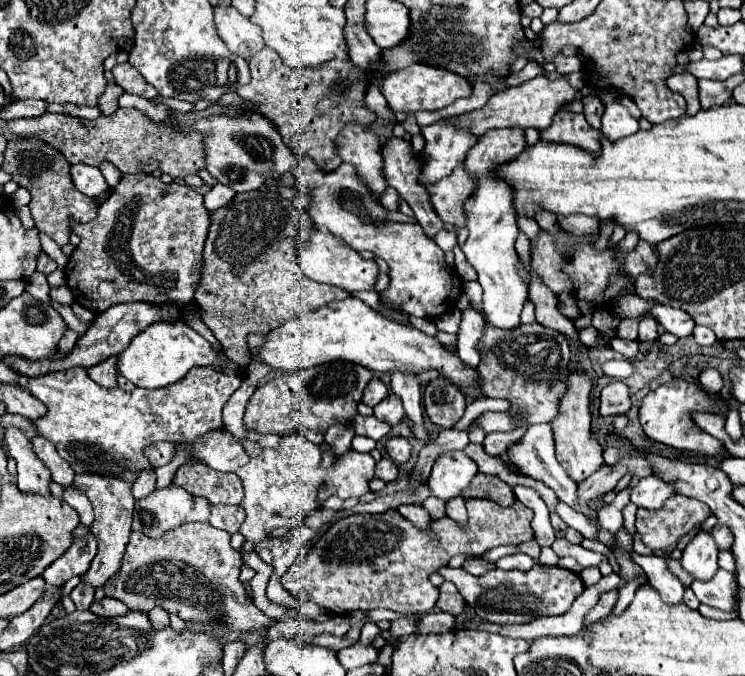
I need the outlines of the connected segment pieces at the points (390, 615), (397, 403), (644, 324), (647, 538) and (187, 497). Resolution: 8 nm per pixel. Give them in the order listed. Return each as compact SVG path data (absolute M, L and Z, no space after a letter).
M374 609L371 610L371 617L372 617L372 622L379 622L381 620L389 620L389 621L394 621L398 618L404 618L404 617L409 617L410 615L404 615L404 614L399 614L397 612L393 612L390 610L385 610L385 609Z
M389 392L389 398L385 398L383 402L379 402L377 406L373 406L373 414L375 414L375 418L379 418L383 422L389 422L391 426L395 426L405 416L405 410L401 406L401 398L397 398L397 394Z
M643 318L639 322L639 336L637 340L639 342L649 342L649 340L655 340L657 338L657 322L653 318Z
M675 494L659 510L637 508L637 532L651 550L669 550L687 532L701 526L711 516L709 506L695 498Z
M171 484L161 490L153 490L147 498L135 502L135 516L133 516L133 530L139 530L147 536L159 538L163 532L173 530L185 522L205 522L209 518L209 502L205 498L195 498L183 488Z

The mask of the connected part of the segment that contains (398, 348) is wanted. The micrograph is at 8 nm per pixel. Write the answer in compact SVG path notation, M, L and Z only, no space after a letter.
M351 296L341 302L329 302L313 312L299 314L297 318L291 318L273 328L265 334L265 342L259 348L257 358L273 370L287 372L311 368L333 360L349 360L369 368L371 372L409 370L419 374L423 370L435 368L443 378L451 378L453 384L459 386L467 396L477 394L479 398L483 398L477 386L477 370L467 368L457 354L447 352L433 336L427 336L413 326L403 326L387 320L371 310L365 302Z

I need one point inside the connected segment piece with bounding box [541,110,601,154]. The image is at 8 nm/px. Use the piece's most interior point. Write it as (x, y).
(569, 128)

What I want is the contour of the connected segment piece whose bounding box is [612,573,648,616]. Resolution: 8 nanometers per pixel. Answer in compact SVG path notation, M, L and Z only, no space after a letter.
M645 573L633 581L626 582L619 589L619 598L612 610L612 614L615 614L616 616L621 615L626 610L627 606L633 601L637 589L647 583L648 578Z

